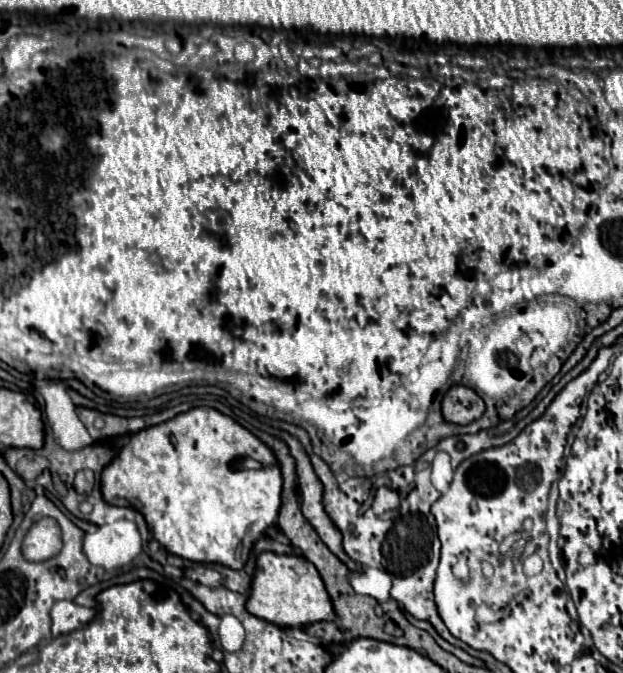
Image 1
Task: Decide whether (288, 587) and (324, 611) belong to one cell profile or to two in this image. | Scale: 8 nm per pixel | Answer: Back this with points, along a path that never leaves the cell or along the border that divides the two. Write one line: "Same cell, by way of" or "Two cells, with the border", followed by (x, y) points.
Same cell, by way of (319, 609)

